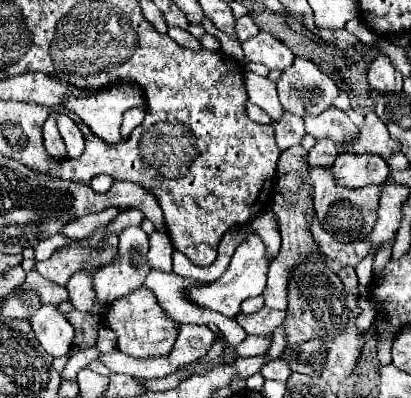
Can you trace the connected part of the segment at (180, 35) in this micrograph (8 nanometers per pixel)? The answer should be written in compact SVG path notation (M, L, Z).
M169 28L167 30L167 34L175 40L175 42L179 42L179 46L185 46L185 48L191 48L191 50L201 50L201 44L199 44L199 40L197 38L193 38L187 30L183 30L183 28Z

